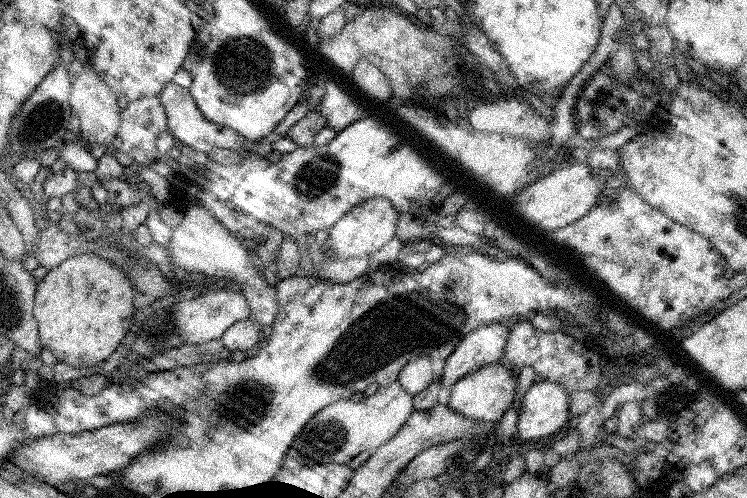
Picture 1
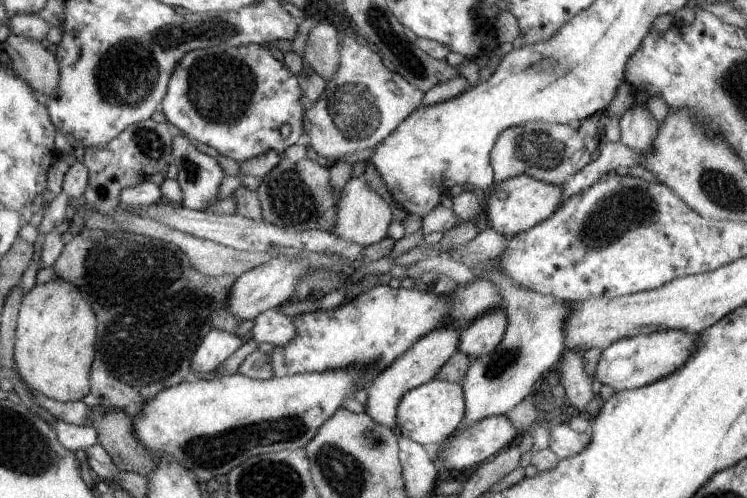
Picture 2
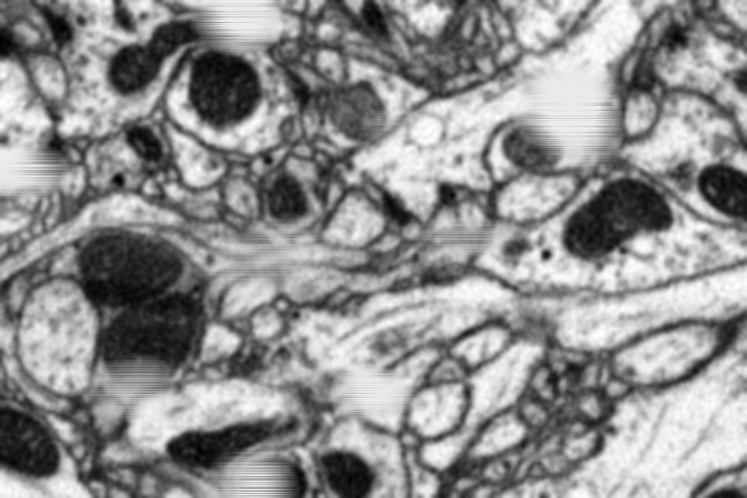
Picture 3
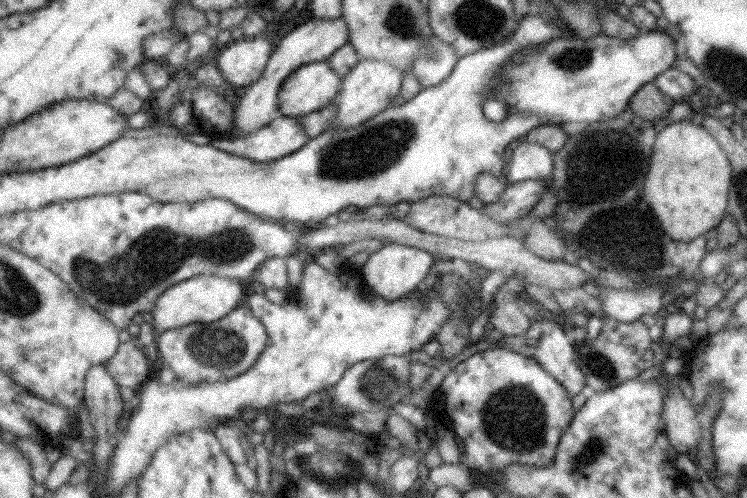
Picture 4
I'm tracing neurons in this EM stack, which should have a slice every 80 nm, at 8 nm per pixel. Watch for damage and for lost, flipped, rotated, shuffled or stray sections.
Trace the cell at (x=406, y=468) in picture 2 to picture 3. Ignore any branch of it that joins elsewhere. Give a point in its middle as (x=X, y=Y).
(x=426, y=486)

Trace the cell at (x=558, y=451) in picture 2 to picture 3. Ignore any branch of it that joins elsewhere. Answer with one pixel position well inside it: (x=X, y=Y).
(x=575, y=448)

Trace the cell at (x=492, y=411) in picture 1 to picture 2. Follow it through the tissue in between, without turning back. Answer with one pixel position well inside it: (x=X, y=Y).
(x=427, y=415)

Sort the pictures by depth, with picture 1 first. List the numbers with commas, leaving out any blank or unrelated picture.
1, 4, 3, 2

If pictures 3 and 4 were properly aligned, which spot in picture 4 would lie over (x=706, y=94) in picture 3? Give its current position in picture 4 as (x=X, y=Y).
(x=34, y=389)

